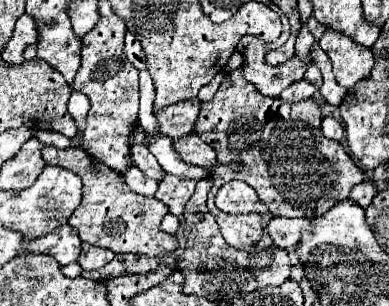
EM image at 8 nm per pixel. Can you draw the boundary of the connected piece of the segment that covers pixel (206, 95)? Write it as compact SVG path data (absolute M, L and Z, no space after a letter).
M217 73L213 81L209 81L205 87L201 87L201 91L199 91L199 101L205 103L205 101L211 101L211 99L215 97L215 93L217 93L217 89L219 89L219 83L221 83L223 75L225 75L225 73Z

